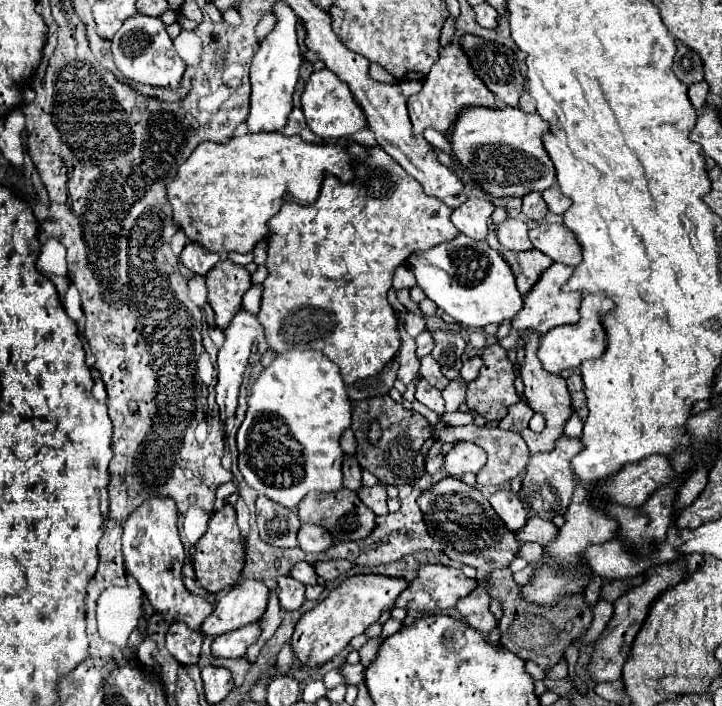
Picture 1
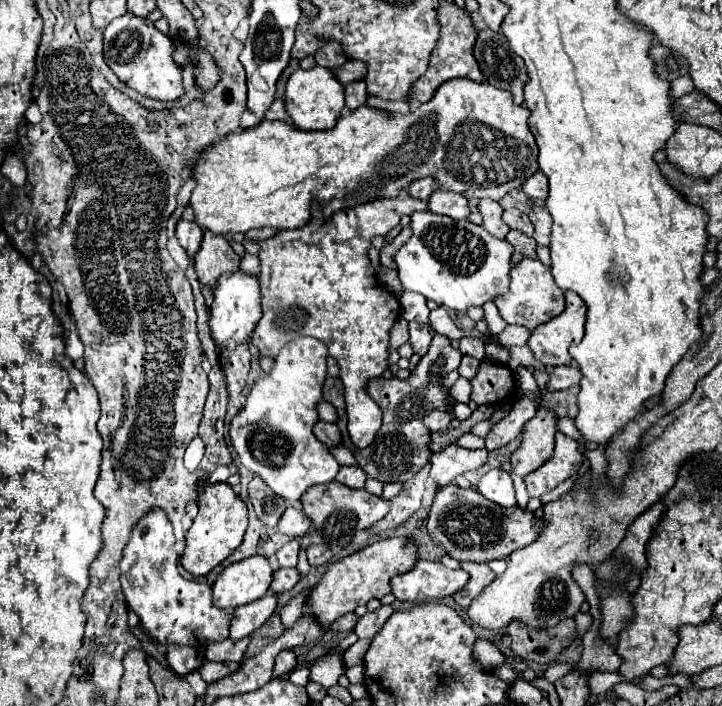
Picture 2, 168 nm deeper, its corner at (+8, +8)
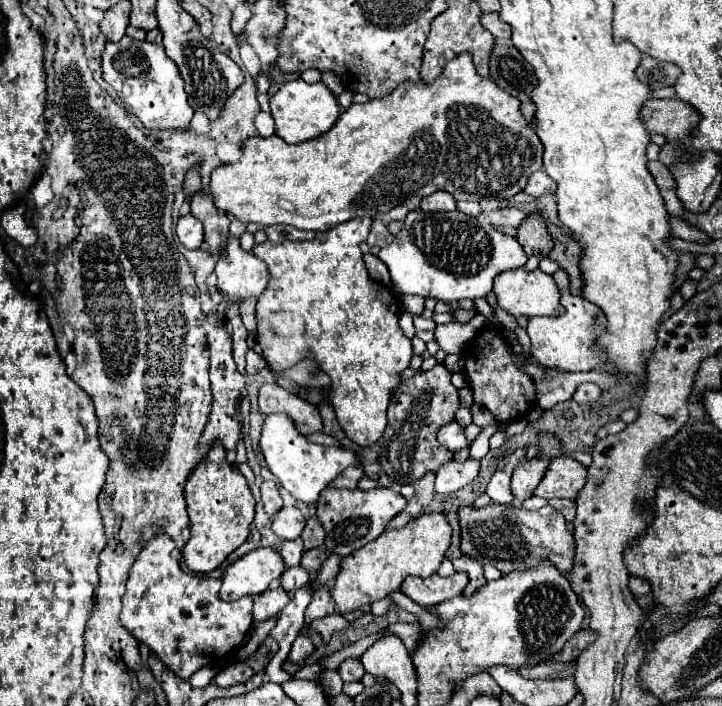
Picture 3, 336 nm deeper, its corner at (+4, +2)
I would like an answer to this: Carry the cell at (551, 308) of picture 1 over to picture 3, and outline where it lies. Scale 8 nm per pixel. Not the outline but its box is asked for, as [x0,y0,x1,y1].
[494,268,564,318]

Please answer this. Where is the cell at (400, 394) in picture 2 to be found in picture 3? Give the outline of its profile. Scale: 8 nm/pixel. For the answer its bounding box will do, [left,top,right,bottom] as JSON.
[318,362,460,486]

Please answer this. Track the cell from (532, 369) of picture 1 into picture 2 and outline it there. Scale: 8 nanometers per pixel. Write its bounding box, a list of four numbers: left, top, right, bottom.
[512,408,556,476]

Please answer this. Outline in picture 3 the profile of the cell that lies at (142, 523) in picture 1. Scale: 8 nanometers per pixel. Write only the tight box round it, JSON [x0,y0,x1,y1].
[120,534,252,680]

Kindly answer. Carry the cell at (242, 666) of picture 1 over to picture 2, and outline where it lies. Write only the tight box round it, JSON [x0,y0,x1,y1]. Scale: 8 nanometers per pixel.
[202,636,250,662]

